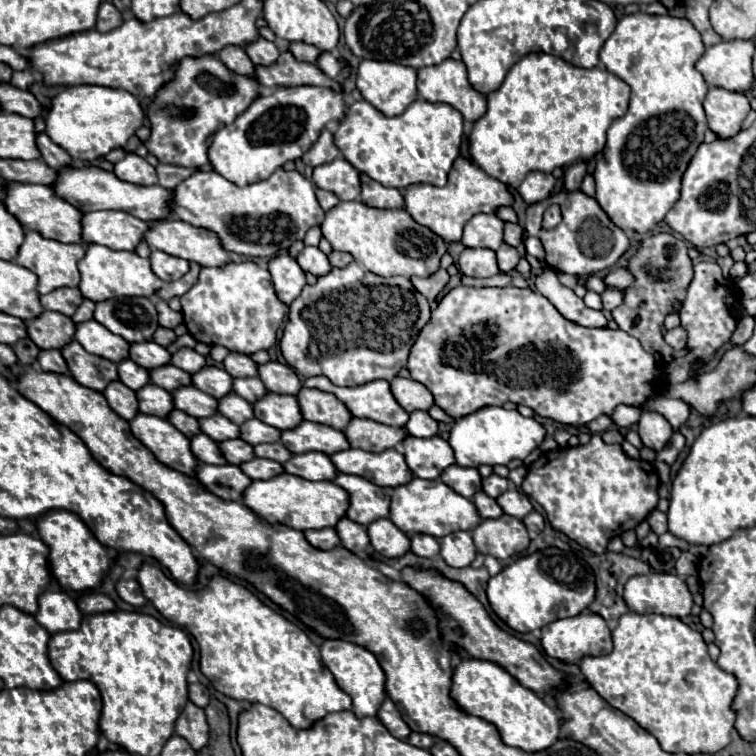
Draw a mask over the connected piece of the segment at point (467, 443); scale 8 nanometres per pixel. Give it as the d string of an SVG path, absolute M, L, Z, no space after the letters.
M485 406L473 414L459 418L449 436L449 444L455 450L455 462L459 466L479 468L483 464L497 466L509 464L519 458L525 460L533 450L537 450L545 440L545 428L535 418L525 418L517 410L505 410L499 406Z

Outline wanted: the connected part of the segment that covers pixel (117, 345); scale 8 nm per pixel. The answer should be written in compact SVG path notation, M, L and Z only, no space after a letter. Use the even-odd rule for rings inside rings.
M95 320L77 324L75 340L89 354L97 354L97 356L101 356L105 360L111 360L115 364L129 358L131 344L125 338L119 338L119 336L111 334L105 326L99 326L99 322L95 322Z

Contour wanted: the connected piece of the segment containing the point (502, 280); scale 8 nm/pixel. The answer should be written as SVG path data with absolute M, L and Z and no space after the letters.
M499 273L491 278L476 279L461 274L461 282L472 287L505 287L512 285L512 278L507 273Z

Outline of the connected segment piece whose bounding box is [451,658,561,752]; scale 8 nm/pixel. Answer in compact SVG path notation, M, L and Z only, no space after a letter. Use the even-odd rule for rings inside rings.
M469 658L463 660L459 666L455 666L451 698L467 714L479 716L497 726L501 740L507 746L515 746L525 752L539 752L557 742L561 730L561 720L557 710L545 704L545 700L533 690L521 686L503 666L495 662Z

